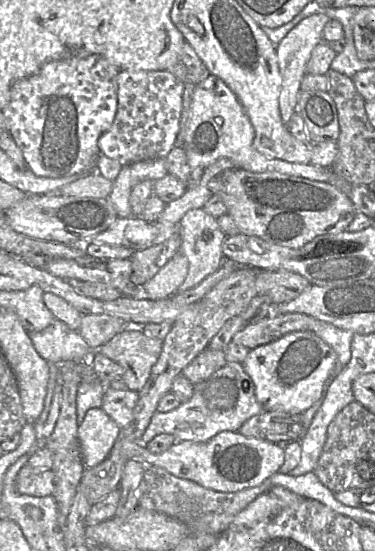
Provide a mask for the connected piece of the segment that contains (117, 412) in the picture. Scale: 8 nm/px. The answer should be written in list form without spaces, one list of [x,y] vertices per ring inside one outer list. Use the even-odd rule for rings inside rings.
[[[106,388],[101,409],[123,430],[128,431],[134,422],[134,409],[139,393],[126,388]]]

